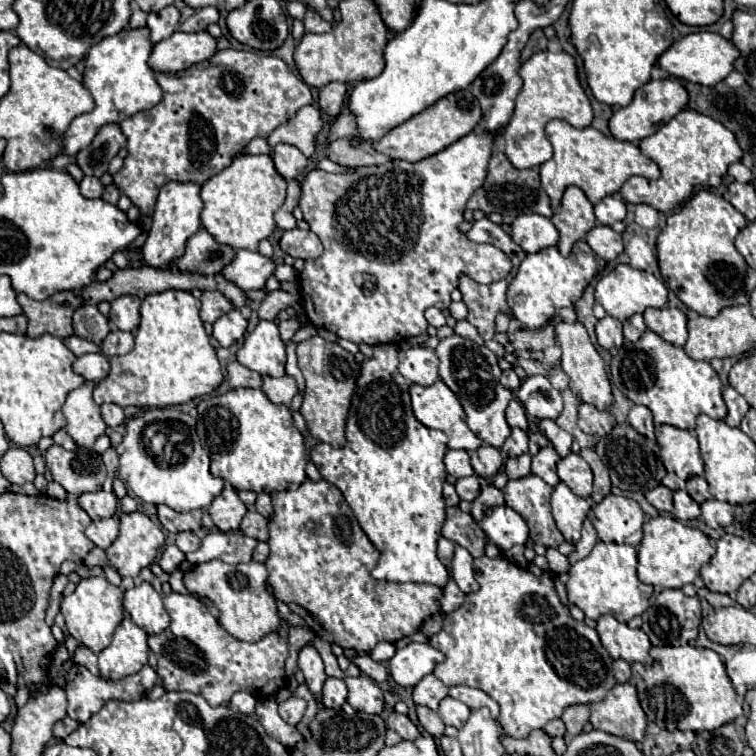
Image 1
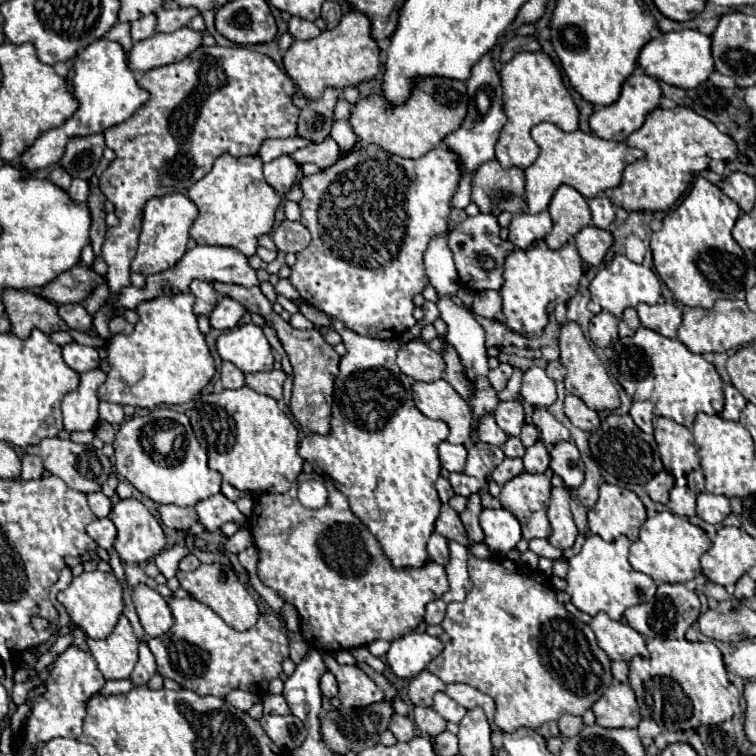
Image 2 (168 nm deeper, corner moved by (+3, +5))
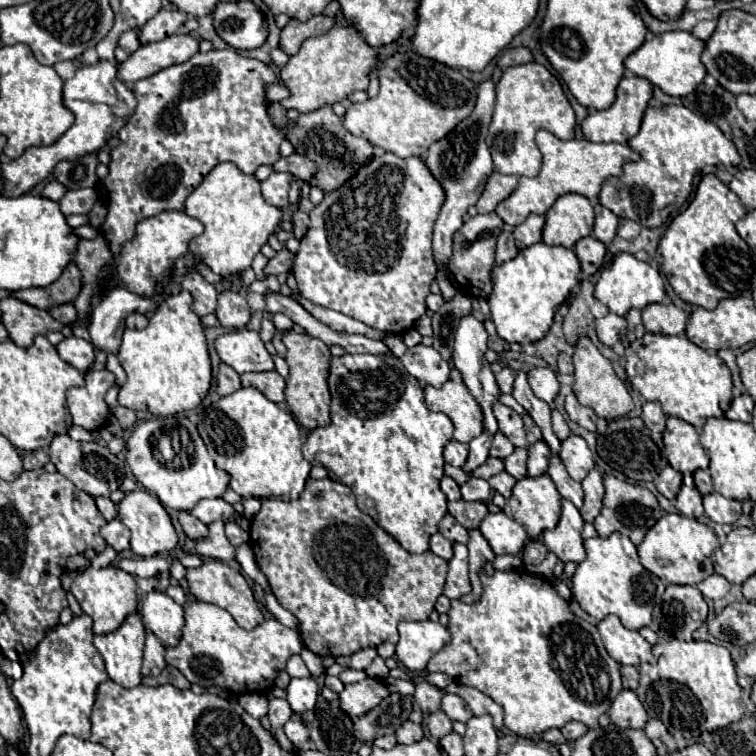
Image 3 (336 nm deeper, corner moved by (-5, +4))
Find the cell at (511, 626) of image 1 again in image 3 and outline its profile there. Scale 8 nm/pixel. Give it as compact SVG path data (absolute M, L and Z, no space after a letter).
M496 571L492 577L480 573L480 579L484 593L478 603L466 605L462 601L452 601L452 609L448 611L448 631L452 639L428 661L426 669L430 673L444 671L460 685L484 691L504 709L504 725L520 737L562 729L568 721L580 721L588 729L600 727L598 717L610 709L612 701L622 691L622 683L620 663L604 649L598 629L578 619L570 611L568 601L564 601L546 579L534 577L528 571Z

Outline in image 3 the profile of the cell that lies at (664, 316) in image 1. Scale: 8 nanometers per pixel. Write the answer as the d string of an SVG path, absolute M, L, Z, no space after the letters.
M650 303L642 311L642 321L646 331L662 333L662 335L682 335L686 329L686 313L676 305L662 305Z

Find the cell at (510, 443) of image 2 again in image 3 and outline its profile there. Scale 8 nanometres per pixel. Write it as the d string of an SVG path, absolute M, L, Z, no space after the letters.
M514 449L514 453L508 459L504 459L506 473L510 473L518 481L526 477L526 455L528 455L526 449Z

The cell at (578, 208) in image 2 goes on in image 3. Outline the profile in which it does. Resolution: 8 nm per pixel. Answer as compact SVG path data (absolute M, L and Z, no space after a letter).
M568 193L556 199L546 213L542 241L572 249L578 239L588 237L594 227L594 209L582 195Z

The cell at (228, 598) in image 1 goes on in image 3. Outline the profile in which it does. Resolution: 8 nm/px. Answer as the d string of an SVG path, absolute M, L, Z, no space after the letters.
M218 559L204 561L200 567L188 569L186 581L188 581L188 585L190 585L190 593L192 593L198 601L202 601L202 603L212 603L212 605L218 605L218 607L226 609L240 627L244 627L244 629L254 629L254 627L258 627L260 623L264 623L262 611L260 611L260 607L258 607L258 603L256 603L256 599L254 599L254 595L252 595L252 589L248 587L246 579L244 579L238 571L230 569L226 563L222 563L222 561L218 561Z

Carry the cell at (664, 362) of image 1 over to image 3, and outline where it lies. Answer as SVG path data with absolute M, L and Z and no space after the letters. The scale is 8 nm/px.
M644 333L626 349L626 373L646 401L658 401L666 415L680 417L696 429L702 429L708 417L724 417L732 401L732 373L726 363L694 345L685 334Z

